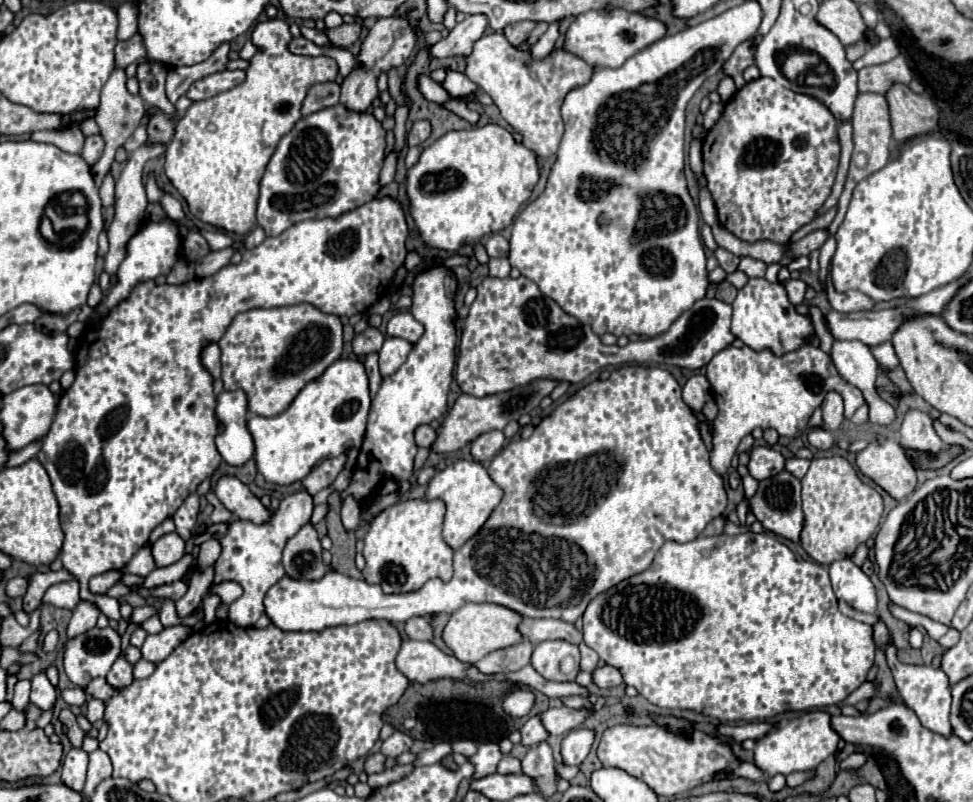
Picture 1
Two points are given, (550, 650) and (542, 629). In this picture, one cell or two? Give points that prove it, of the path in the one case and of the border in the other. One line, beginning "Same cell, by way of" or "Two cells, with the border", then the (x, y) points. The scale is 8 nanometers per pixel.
Two cells, with the border (534, 646), (540, 644), (540, 642), (545, 642), (546, 640), (557, 639), (566, 640), (566, 642), (571, 642), (572, 644), (579, 646)

